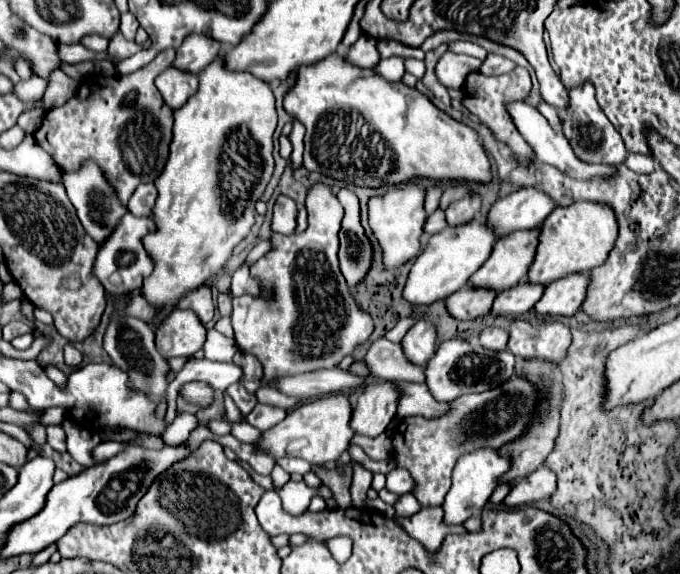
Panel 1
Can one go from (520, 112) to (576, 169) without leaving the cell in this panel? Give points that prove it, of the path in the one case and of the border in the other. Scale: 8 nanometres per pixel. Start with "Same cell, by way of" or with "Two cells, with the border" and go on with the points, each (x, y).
Same cell, by way of (560, 158), (570, 161)

